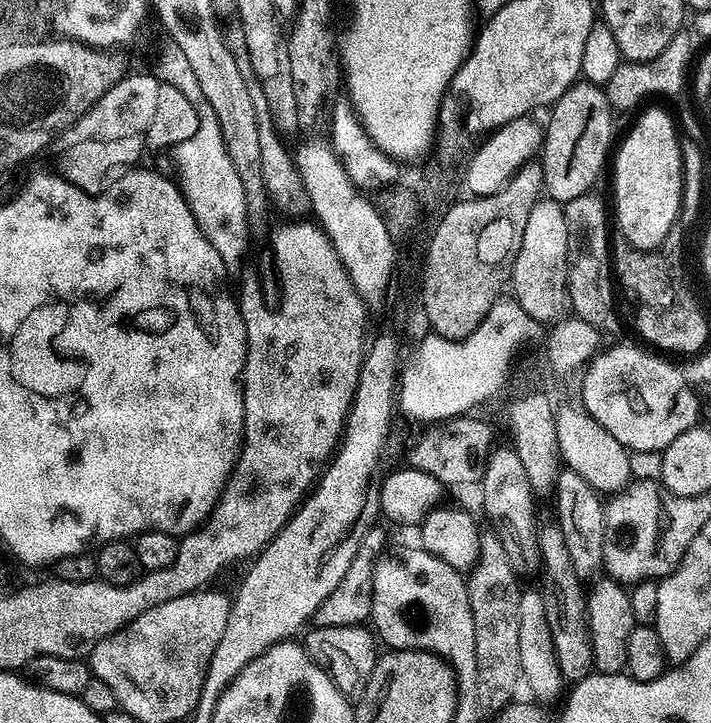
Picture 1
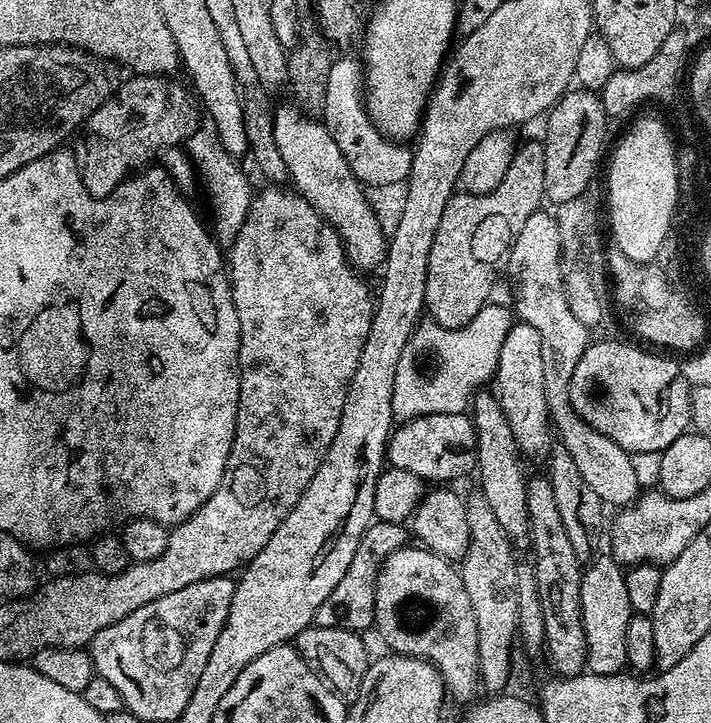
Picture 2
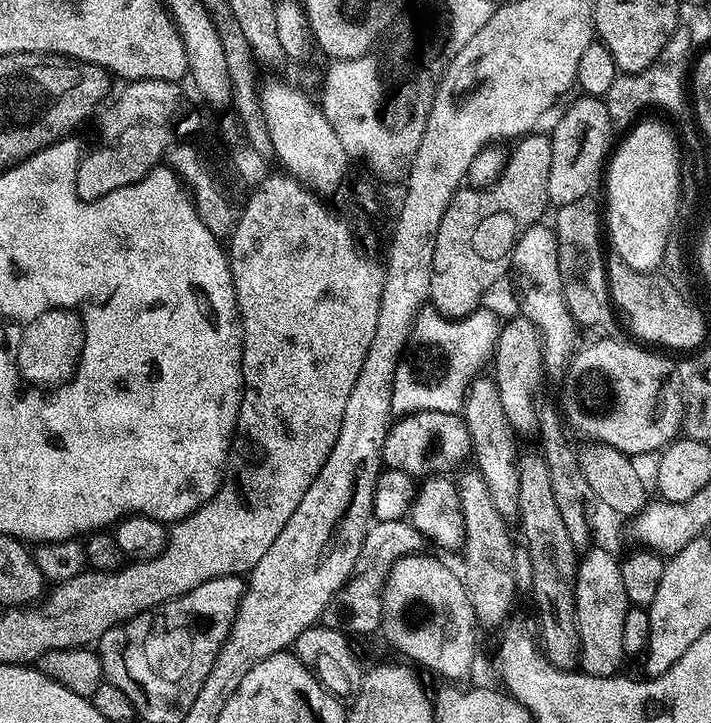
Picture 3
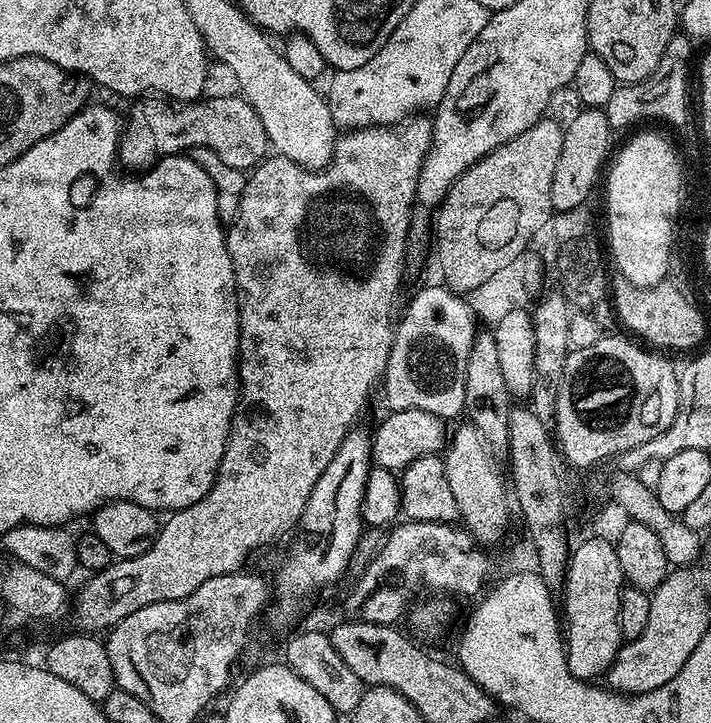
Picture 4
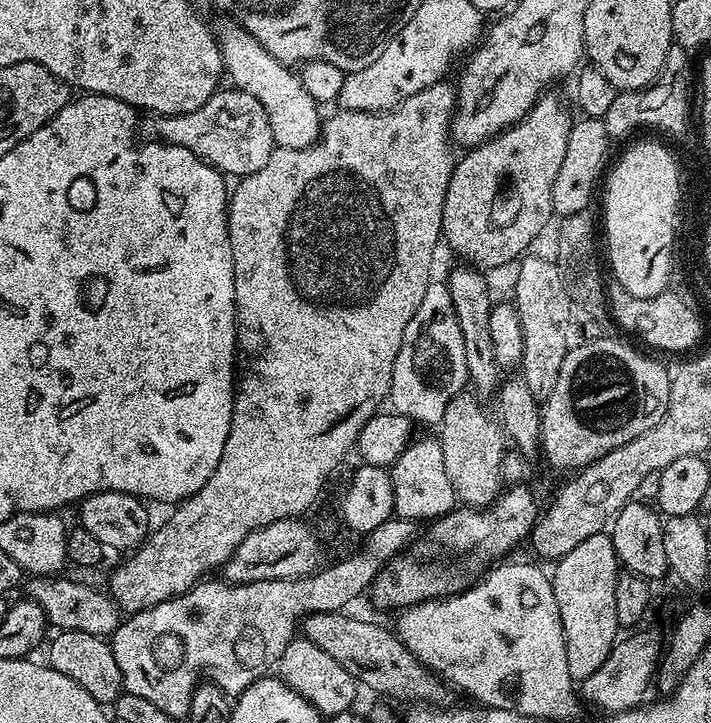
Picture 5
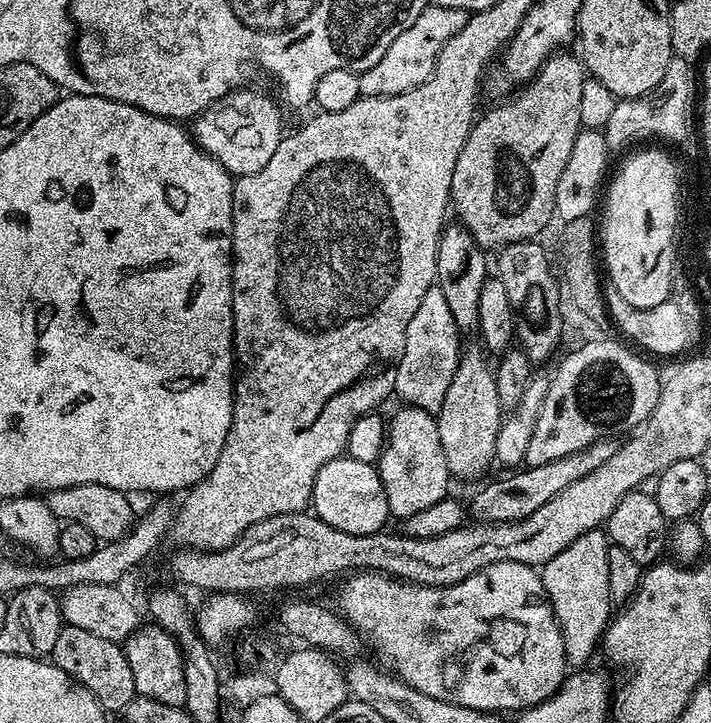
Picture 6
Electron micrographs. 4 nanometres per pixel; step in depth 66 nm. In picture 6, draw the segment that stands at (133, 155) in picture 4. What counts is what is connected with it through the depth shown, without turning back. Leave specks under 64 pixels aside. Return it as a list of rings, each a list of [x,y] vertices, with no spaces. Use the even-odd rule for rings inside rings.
[[[233,90],[218,98],[208,109],[195,117],[190,124],[190,135],[203,152],[215,158],[233,177],[249,176],[274,155],[278,142],[286,135],[284,120],[280,117],[281,105],[260,92]]]

